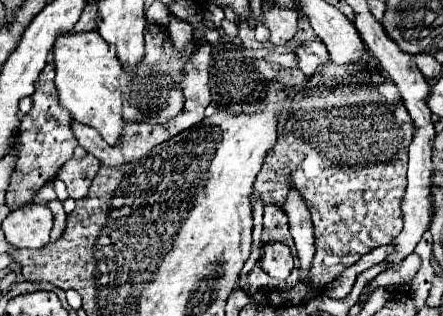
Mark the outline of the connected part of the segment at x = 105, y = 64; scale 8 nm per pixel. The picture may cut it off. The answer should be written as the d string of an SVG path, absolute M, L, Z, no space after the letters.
M147 25L145 59L135 73L125 73L115 47L105 43L97 31L89 33L61 33L53 45L55 63L55 85L59 93L59 103L71 113L73 121L89 125L101 133L101 137L115 145L123 123L137 121L145 115L163 111L173 117L183 109L183 93L177 89L181 79L183 63L193 53L197 43L191 43L187 51L177 51L169 39L169 33L161 25Z

